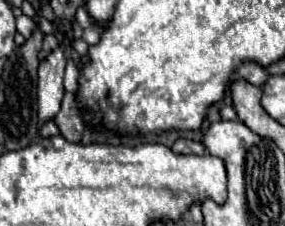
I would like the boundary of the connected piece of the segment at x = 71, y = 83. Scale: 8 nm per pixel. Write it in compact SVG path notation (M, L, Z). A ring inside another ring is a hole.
M68 59L64 74L65 91L76 93L78 90L78 68L72 59Z

